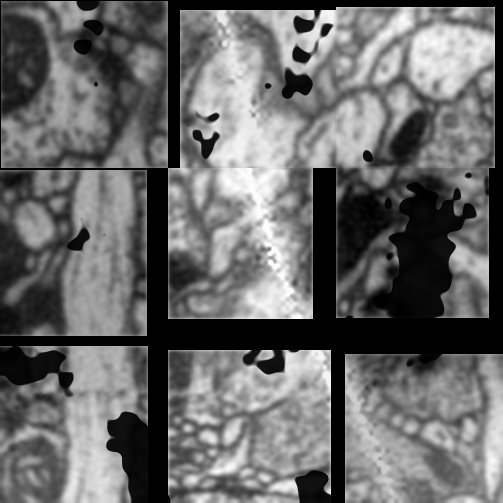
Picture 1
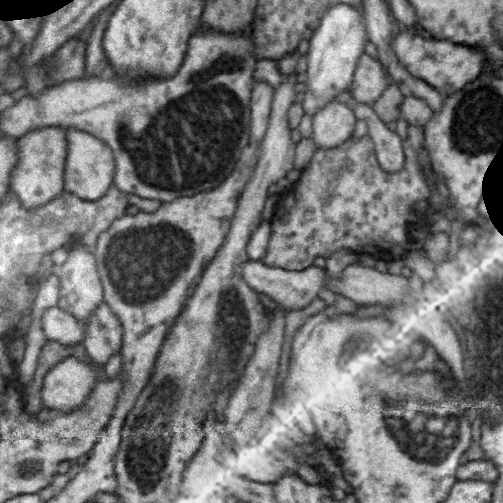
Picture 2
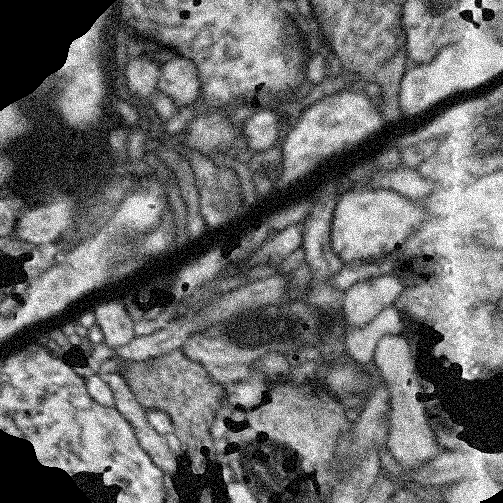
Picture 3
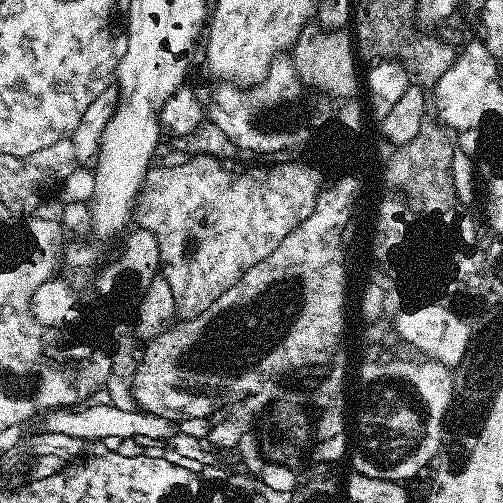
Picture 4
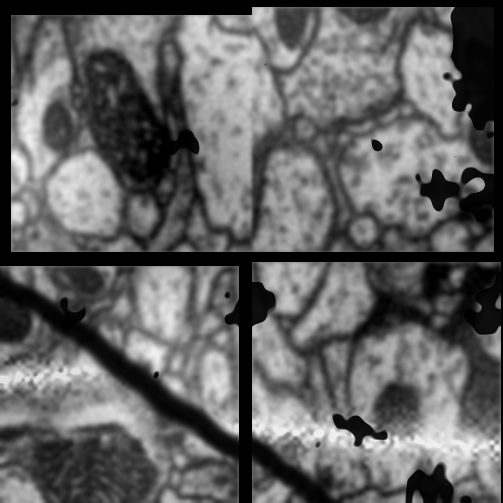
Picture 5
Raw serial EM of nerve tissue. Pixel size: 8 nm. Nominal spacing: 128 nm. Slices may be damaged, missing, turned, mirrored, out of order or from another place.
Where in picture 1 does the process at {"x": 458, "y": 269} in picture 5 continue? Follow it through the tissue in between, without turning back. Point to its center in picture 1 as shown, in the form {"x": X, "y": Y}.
{"x": 58, "y": 204}

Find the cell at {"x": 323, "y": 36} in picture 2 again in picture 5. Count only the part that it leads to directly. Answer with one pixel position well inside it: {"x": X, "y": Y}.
{"x": 160, "y": 283}

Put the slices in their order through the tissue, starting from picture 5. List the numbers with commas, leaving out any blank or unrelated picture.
5, 3, 1, 4, 2

